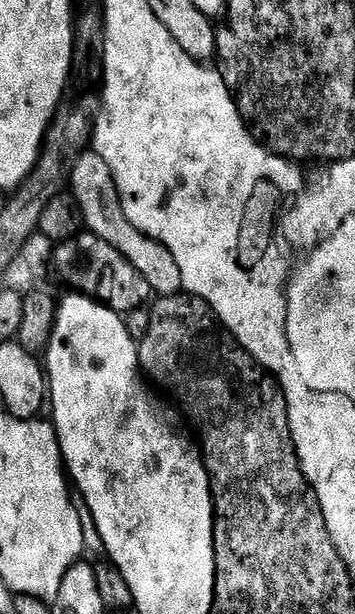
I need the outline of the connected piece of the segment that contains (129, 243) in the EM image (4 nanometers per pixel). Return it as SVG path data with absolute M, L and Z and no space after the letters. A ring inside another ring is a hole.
M94 152L84 153L74 164L70 192L74 200L78 200L78 208L82 208L84 230L98 236L110 244L110 248L118 248L138 272L142 272L146 284L150 284L153 295L169 298L172 294L179 294L184 290L182 272L178 268L174 256L158 240L147 238L130 220L126 220L126 212L122 212L122 200L118 196L118 188L114 184L114 176L110 172L110 164L102 160Z

